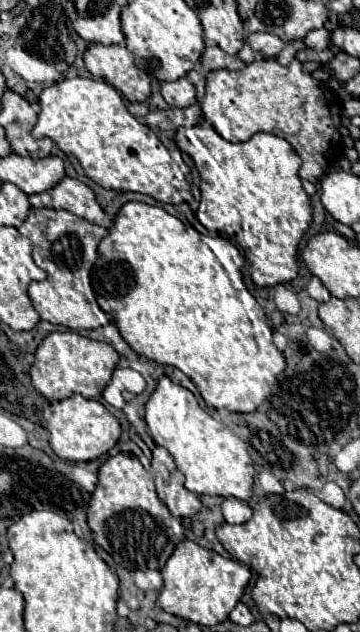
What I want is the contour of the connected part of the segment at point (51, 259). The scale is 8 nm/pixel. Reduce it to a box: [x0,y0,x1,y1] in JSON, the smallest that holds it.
[19,209,107,331]

